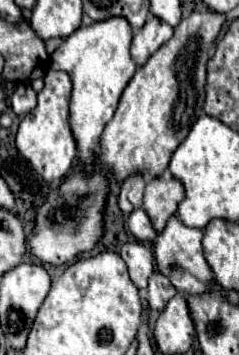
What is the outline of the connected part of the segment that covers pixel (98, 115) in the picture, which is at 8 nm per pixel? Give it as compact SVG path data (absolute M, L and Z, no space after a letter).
M109 18L93 26L81 26L51 54L49 68L65 70L73 82L69 98L69 124L77 142L79 160L83 164L97 162L97 146L105 124L113 118L119 98L127 82L135 74L135 62L129 54L131 26L125 18Z

